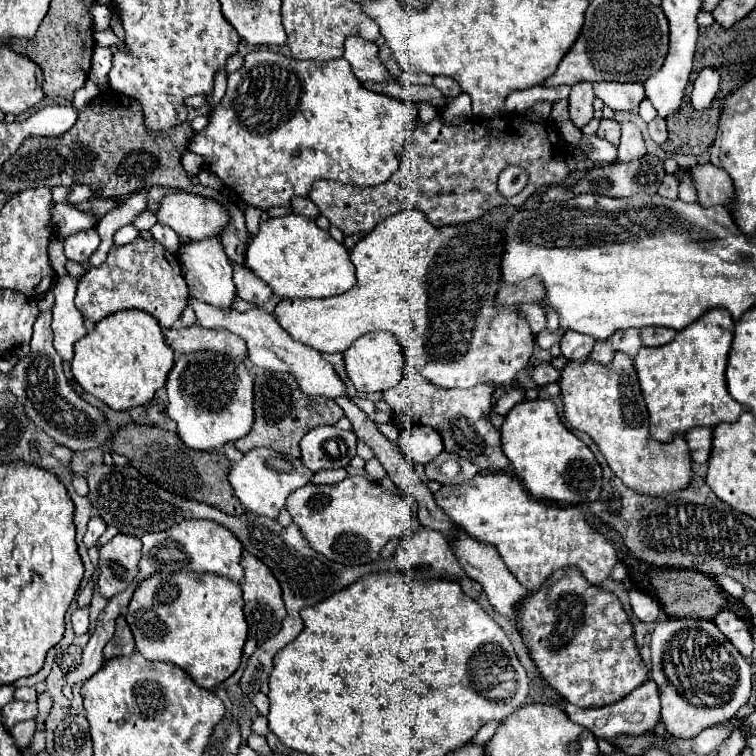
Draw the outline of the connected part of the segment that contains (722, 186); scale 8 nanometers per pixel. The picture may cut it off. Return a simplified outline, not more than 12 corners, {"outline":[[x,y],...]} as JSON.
{"outline":[[712,164],[690,168],[702,206],[728,206],[730,176]]}

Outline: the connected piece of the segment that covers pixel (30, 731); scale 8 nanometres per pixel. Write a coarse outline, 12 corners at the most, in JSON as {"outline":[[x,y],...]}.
{"outline":[[34,720],[12,726],[10,734],[20,750],[30,744],[36,730]]}

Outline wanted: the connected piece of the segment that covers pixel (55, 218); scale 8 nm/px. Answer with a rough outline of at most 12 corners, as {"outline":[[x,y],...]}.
{"outline":[[68,202],[52,206],[56,232],[94,230],[99,220]]}

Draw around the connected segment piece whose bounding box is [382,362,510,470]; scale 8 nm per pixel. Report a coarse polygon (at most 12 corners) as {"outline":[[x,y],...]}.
{"outline":[[404,364],[392,418],[432,426],[444,450],[508,470],[490,424],[494,384],[440,388]]}

